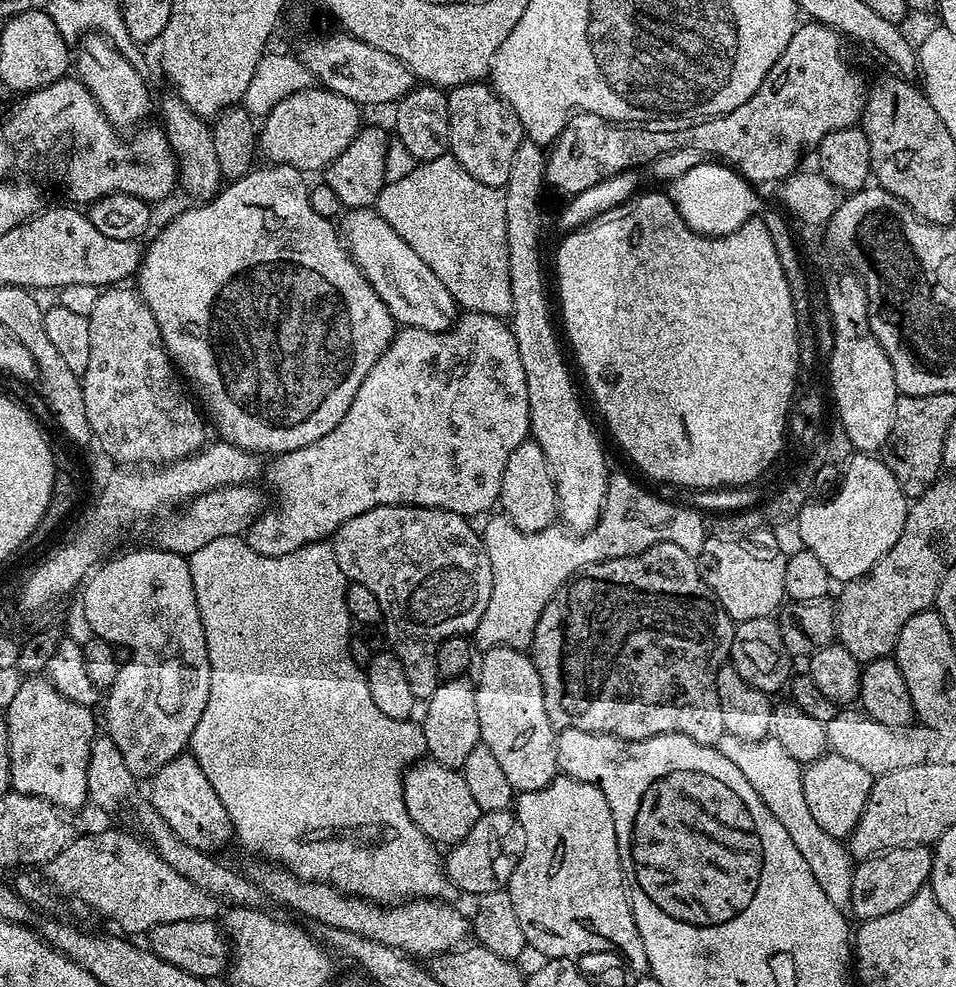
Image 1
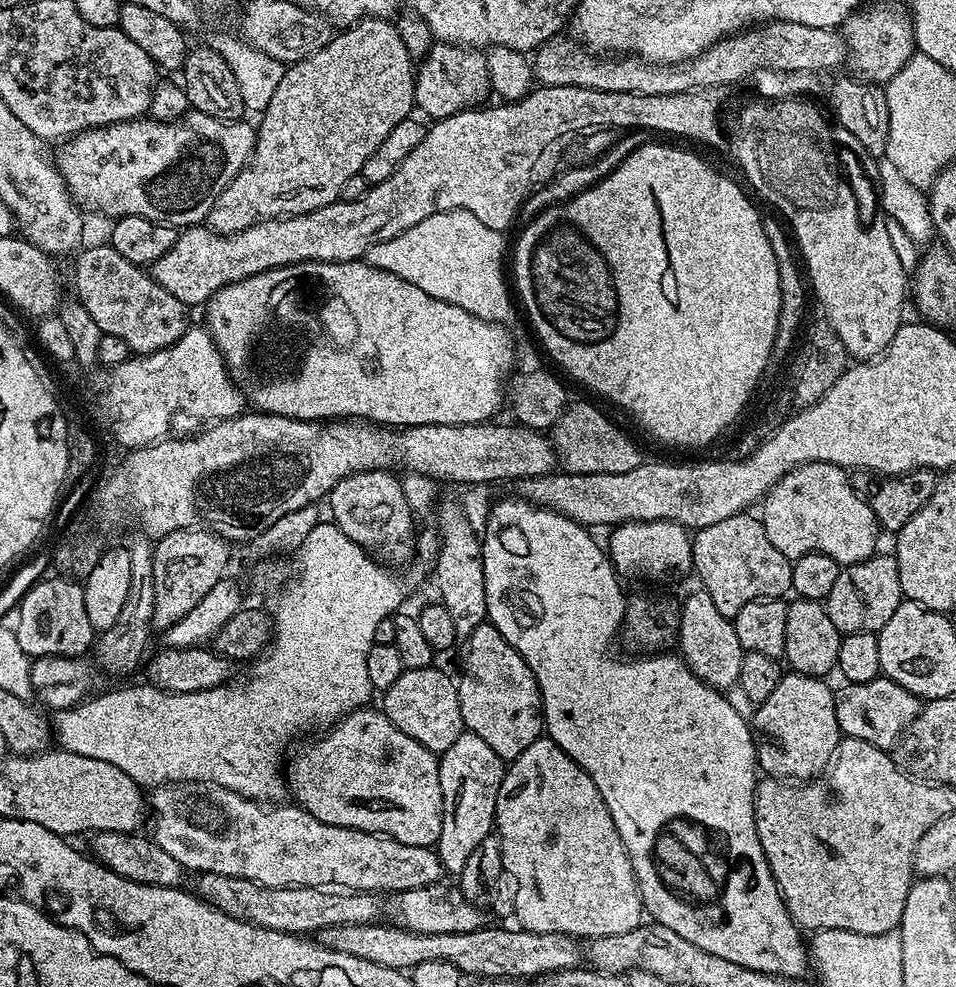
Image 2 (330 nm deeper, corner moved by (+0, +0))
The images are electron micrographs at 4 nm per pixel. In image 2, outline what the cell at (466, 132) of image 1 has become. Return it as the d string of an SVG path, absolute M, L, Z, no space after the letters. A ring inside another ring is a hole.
M433 43L432 49L419 61L415 73L415 107L419 111L421 108L432 122L483 105L487 101L484 99L490 96L484 52L474 48L459 44Z

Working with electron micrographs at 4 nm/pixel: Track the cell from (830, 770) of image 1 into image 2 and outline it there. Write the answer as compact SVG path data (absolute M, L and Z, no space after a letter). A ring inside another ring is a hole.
M789 671L781 675L770 698L755 705L750 727L756 741L758 768L765 777L807 782L817 779L831 765L842 733L836 717L836 692L828 682L819 676Z

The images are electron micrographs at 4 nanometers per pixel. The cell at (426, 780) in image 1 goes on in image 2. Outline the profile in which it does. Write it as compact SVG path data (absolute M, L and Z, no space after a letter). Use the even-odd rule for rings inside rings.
M365 706L351 712L343 720L337 720L327 731L320 734L325 734L325 736L318 737L316 741L301 739L286 756L287 791L290 793L290 796L293 796L291 799L299 807L306 809L311 816L318 818L318 822L326 822L330 826L342 826L343 828L353 828L354 830L362 830L363 832L376 832L379 836L389 836L406 846L432 848L436 845L438 838L442 834L442 818L444 817L440 761L437 753L426 750L426 746L414 742L414 738L410 738L407 734L402 734L402 730L398 730L398 726L394 726L394 722L390 722L390 718L386 718L383 711L376 710L376 712L371 712L370 709L371 707Z

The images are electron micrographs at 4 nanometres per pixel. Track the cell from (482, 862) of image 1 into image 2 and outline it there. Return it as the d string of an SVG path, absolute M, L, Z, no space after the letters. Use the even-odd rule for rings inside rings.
M177 780L174 784L157 784L150 792L150 835L166 854L174 857L189 873L226 874L246 878L262 886L275 888L326 888L335 886L353 892L395 894L418 886L441 883L445 875L438 854L432 848L406 846L389 836L363 832L318 822L306 809L280 802L275 806L248 800L234 790L226 790L210 780Z

